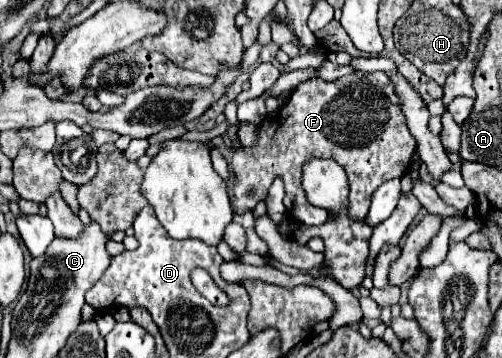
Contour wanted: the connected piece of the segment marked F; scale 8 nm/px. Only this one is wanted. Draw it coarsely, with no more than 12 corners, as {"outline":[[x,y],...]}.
{"outline":[[383,71],[299,83],[233,155],[237,213],[285,181],[305,225],[301,167],[331,157],[351,215],[409,169],[415,139]]}

